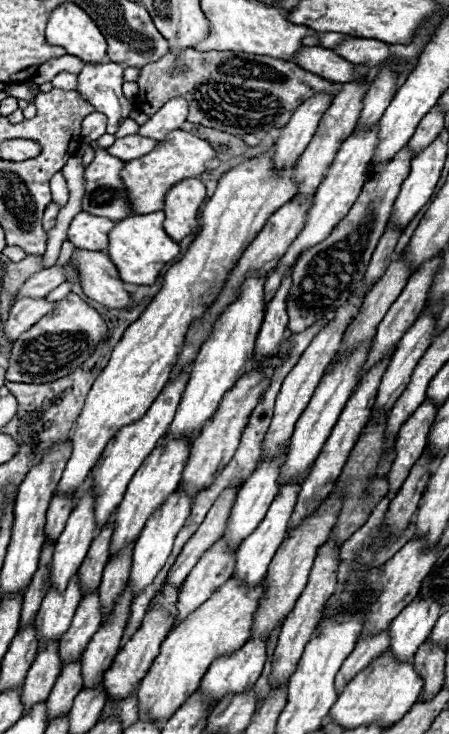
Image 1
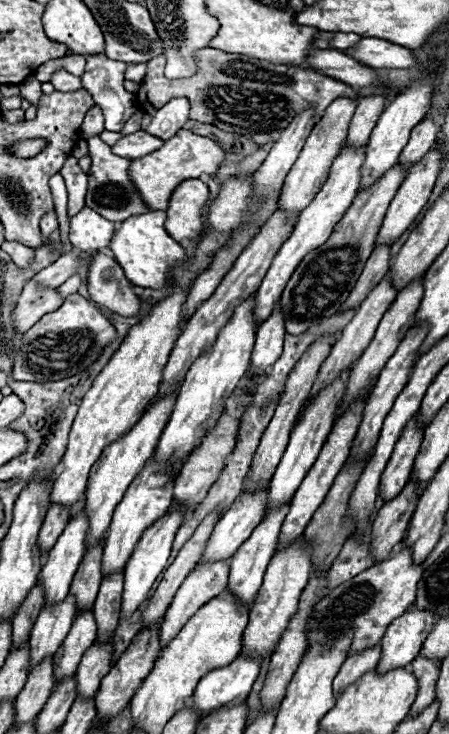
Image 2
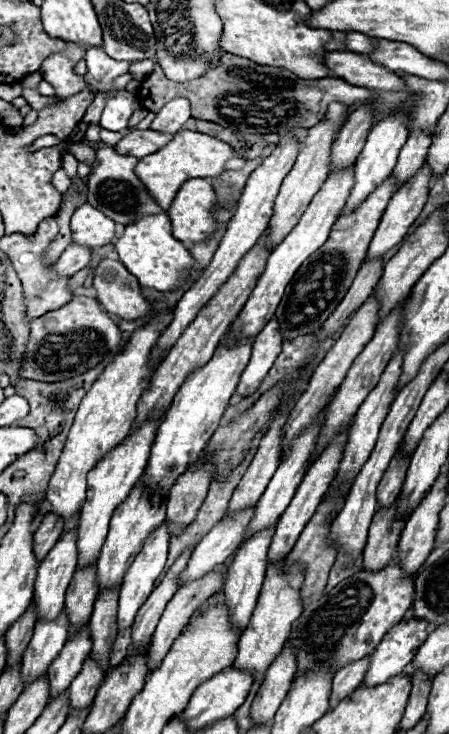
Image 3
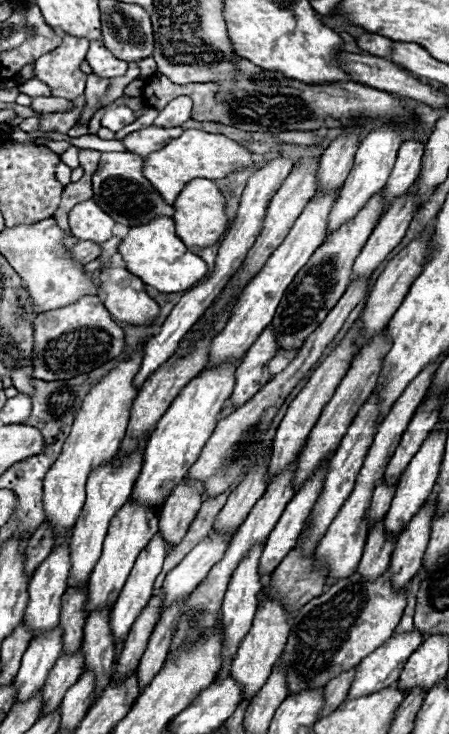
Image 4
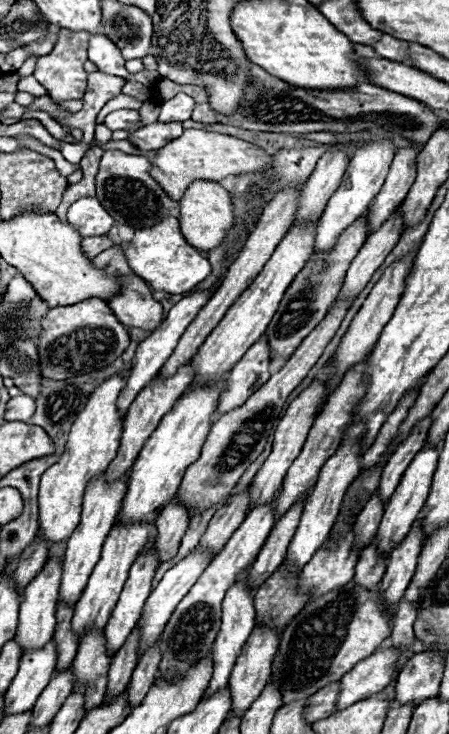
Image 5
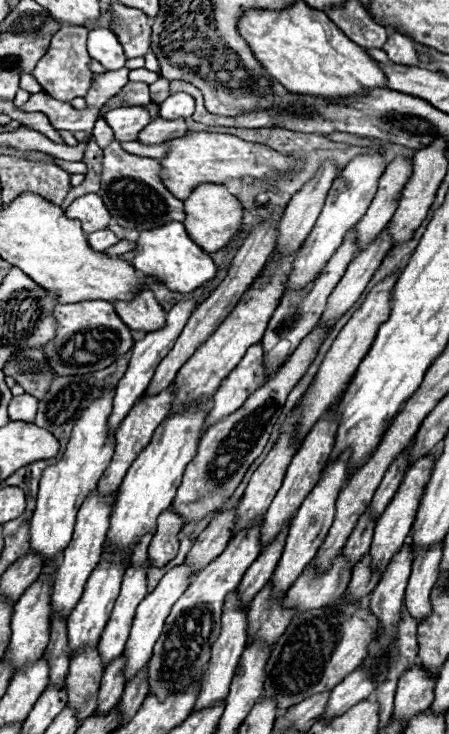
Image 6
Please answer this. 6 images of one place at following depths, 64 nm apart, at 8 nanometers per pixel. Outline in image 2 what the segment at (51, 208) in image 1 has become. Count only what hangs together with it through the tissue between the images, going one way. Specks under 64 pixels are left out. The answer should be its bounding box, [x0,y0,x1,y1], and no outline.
[40,210,58,240]

